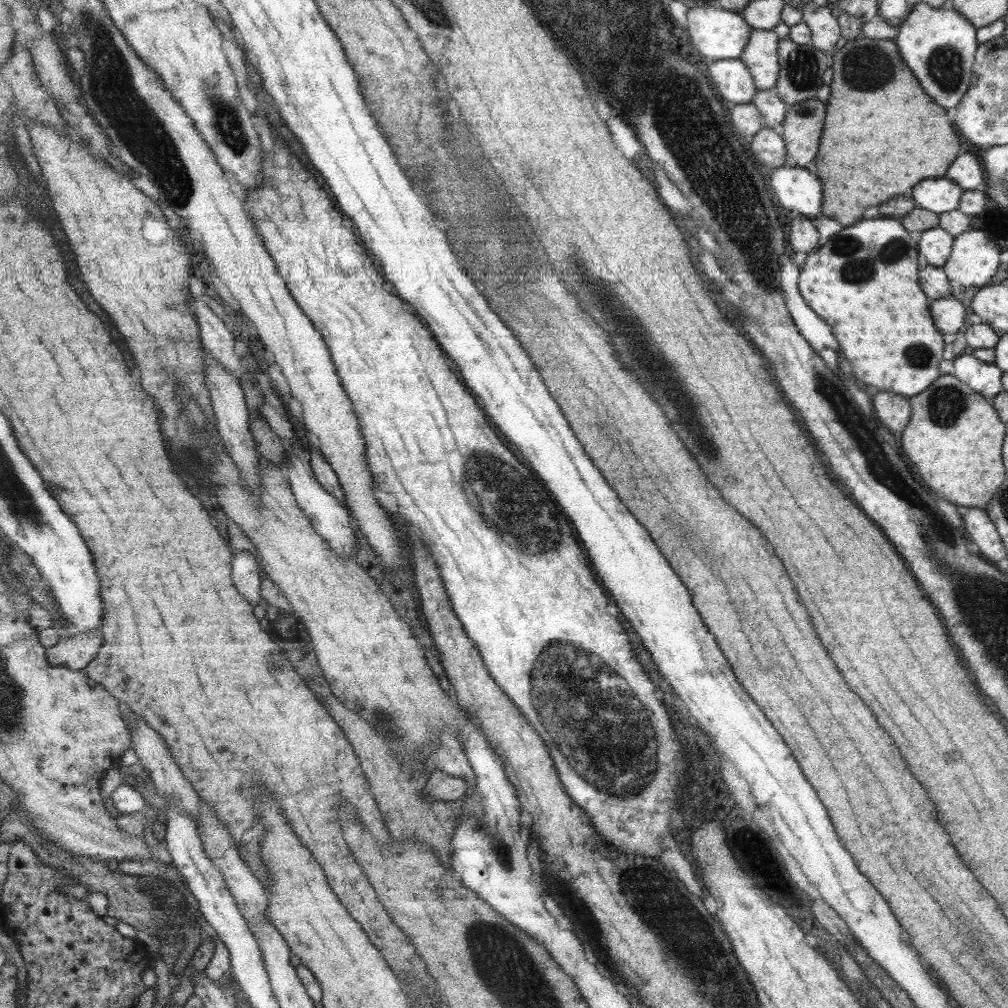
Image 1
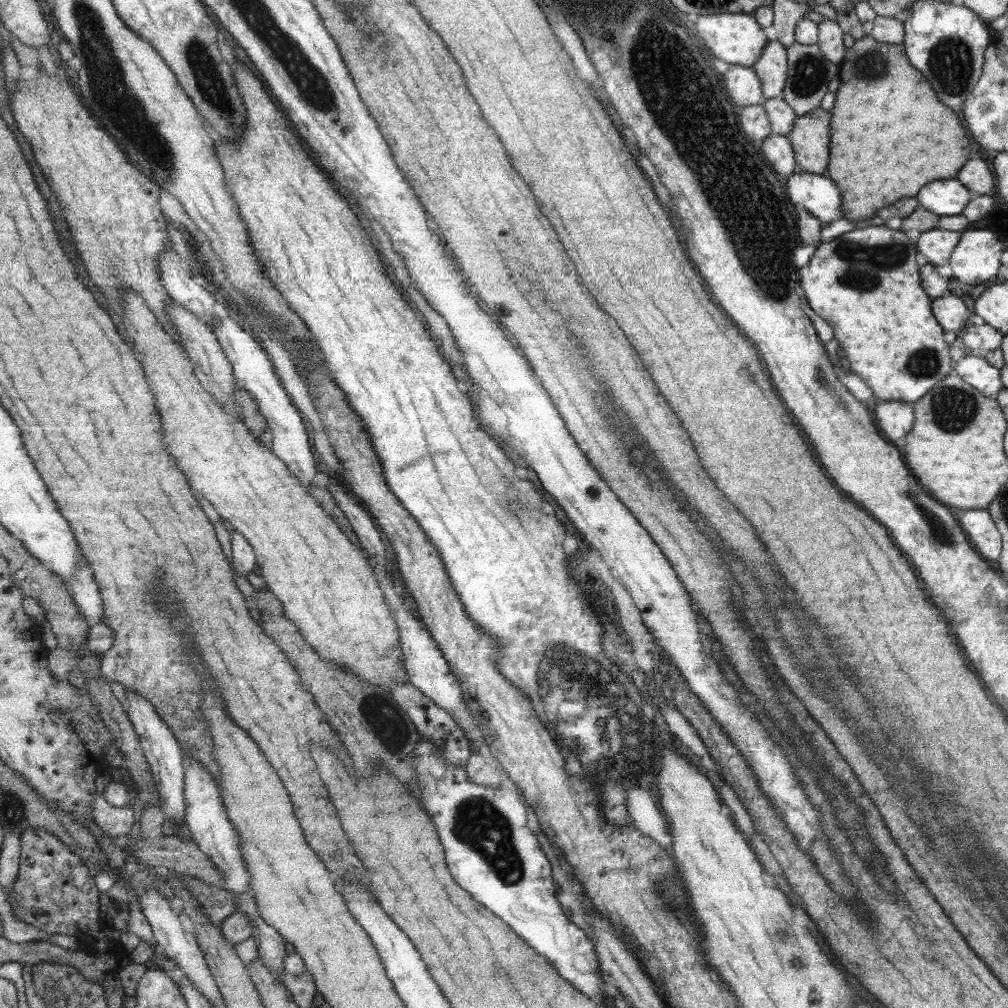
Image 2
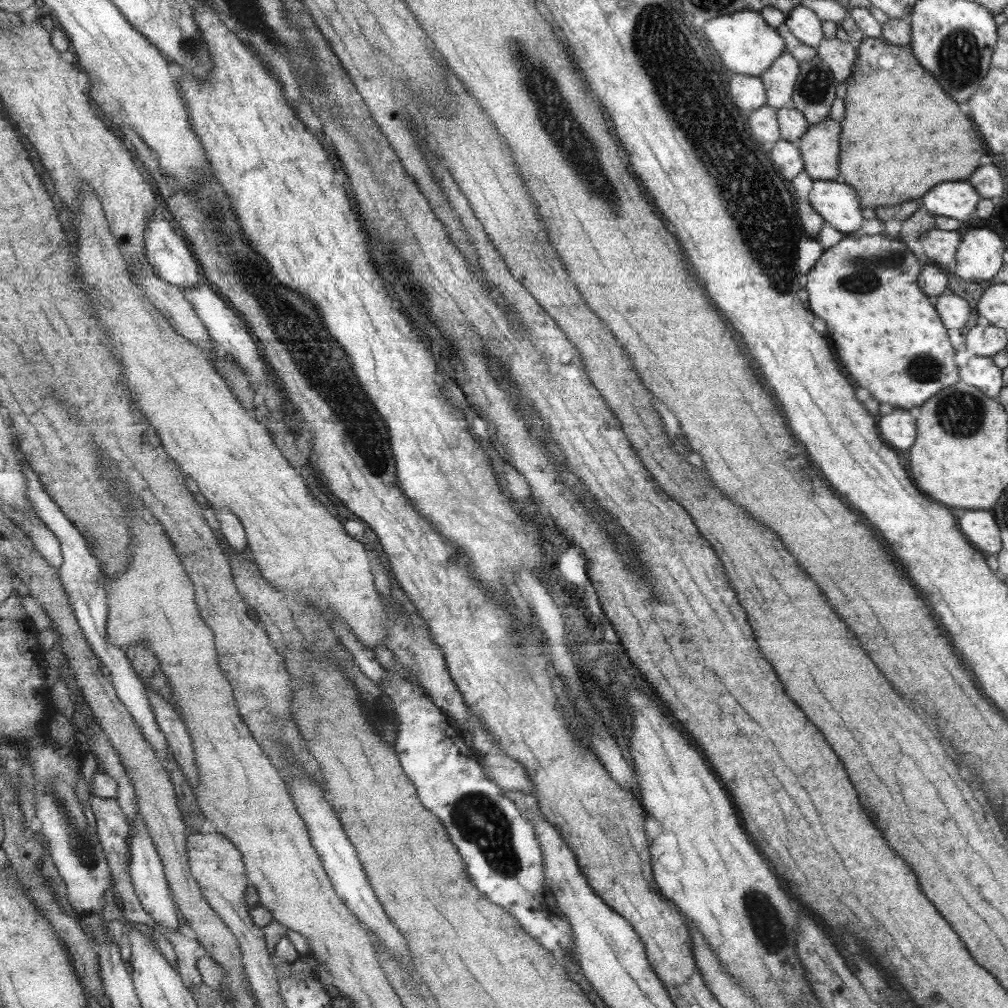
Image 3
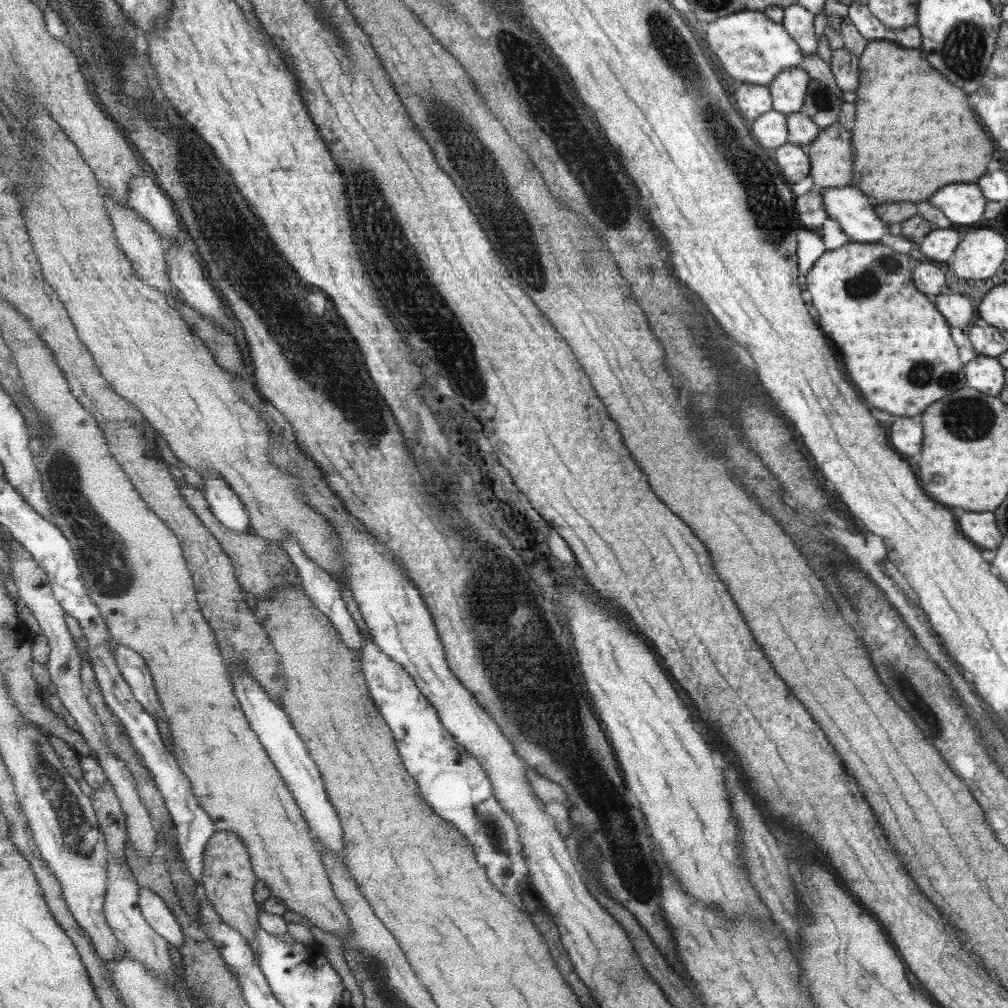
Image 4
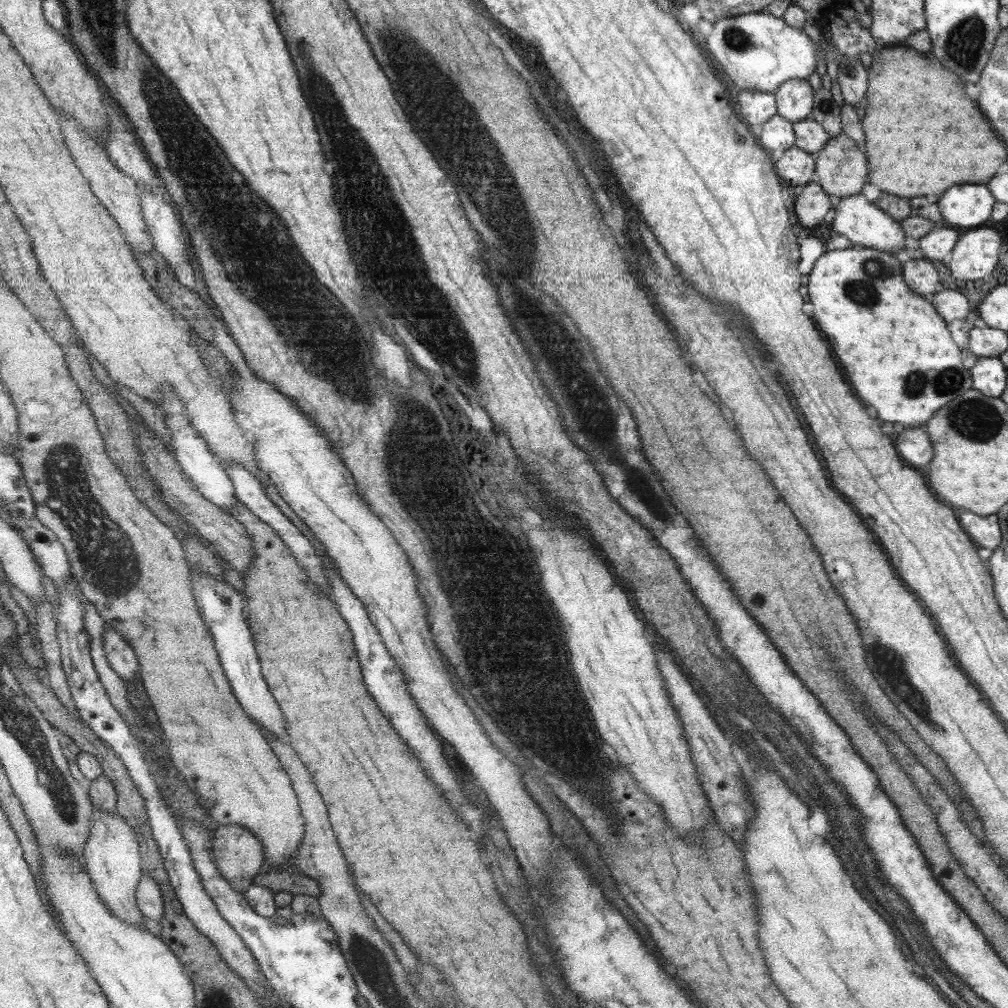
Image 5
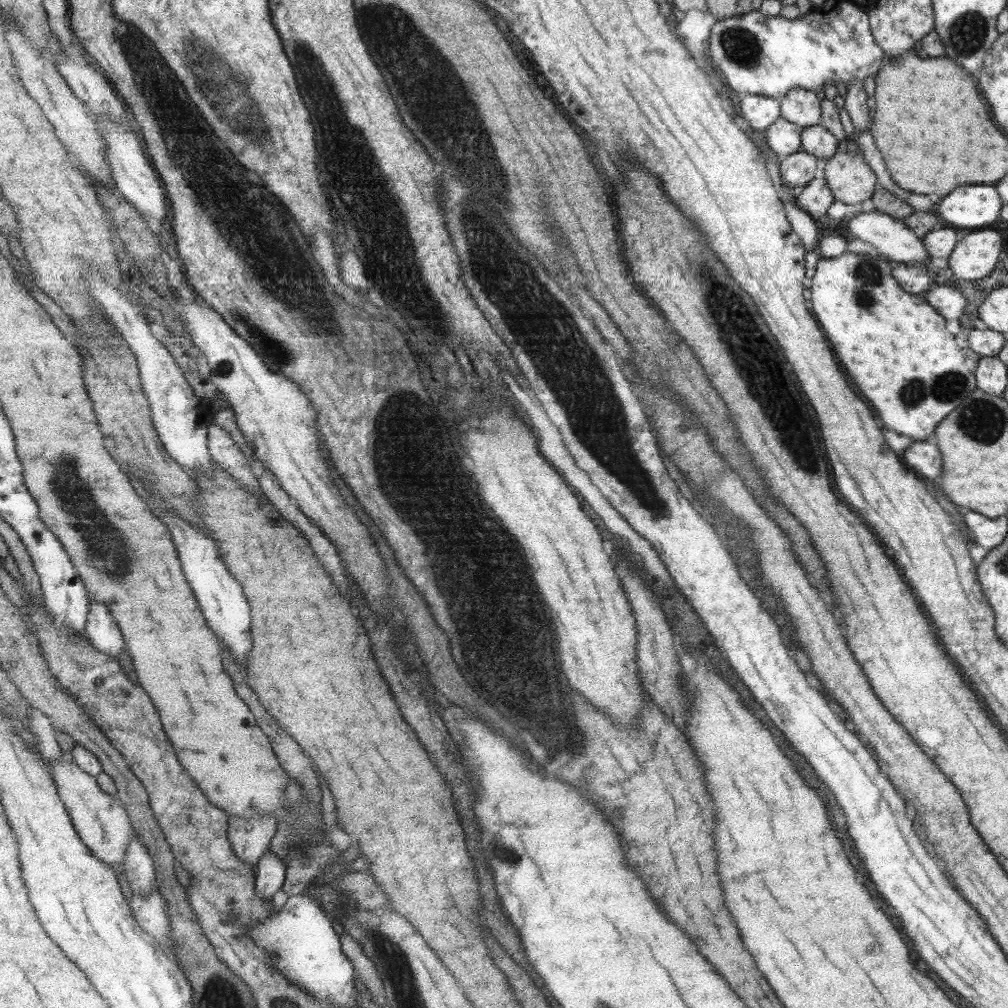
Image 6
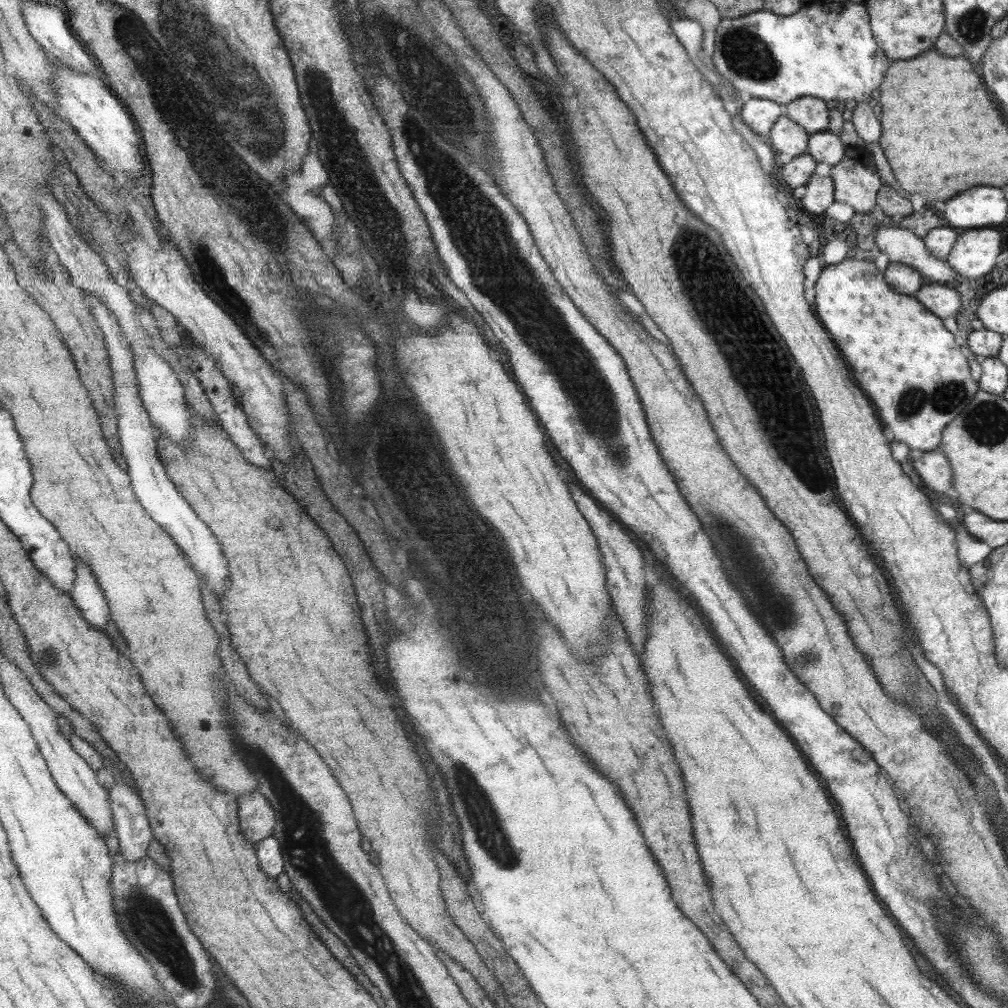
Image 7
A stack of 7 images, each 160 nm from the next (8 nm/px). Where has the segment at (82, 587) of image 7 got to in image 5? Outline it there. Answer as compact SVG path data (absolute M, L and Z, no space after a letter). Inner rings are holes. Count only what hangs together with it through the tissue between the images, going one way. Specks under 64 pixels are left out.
M105 624L105 648L111 666L127 682L135 682L141 671L135 649L111 625Z

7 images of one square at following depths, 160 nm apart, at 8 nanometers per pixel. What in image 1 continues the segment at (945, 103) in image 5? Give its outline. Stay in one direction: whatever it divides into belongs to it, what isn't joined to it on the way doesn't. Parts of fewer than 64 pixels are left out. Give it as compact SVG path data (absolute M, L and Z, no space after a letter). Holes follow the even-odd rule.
M857 36L853 40L846 41L843 47L831 54L829 66L833 77L831 78L831 83L828 85L831 92L825 104L827 124L823 124L823 144L818 145L819 150L817 152L817 154L821 154L821 162L815 160L813 166L815 166L815 174L819 176L819 180L823 180L823 212L821 212L820 216L831 218L839 226L848 227L853 223L857 223L865 208L877 206L877 204L889 200L895 194L909 192L909 188L913 188L913 184L917 184L923 178L941 178L945 174L947 166L955 160L961 142L959 142L959 136L955 134L955 130L951 128L951 124L949 124L949 120L945 116L945 110L941 106L937 106L927 94L921 92L921 88L917 84L919 82L918 78L911 73L910 67L902 60L898 52L898 47L893 41L889 39L875 40Z

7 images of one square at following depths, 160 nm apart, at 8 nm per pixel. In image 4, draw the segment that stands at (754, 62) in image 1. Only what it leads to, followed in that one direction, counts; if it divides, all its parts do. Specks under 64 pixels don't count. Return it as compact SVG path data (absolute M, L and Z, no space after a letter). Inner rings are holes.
M801 66L784 68L767 87L773 97L772 110L785 115L801 112L809 86L810 79Z

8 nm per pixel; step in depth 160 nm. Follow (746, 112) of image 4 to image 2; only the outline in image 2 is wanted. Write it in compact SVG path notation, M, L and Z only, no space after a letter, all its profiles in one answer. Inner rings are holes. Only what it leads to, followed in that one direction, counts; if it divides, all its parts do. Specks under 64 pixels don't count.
M729 65L722 76L727 96L735 100L735 106L753 106L763 102L762 84L752 67Z

